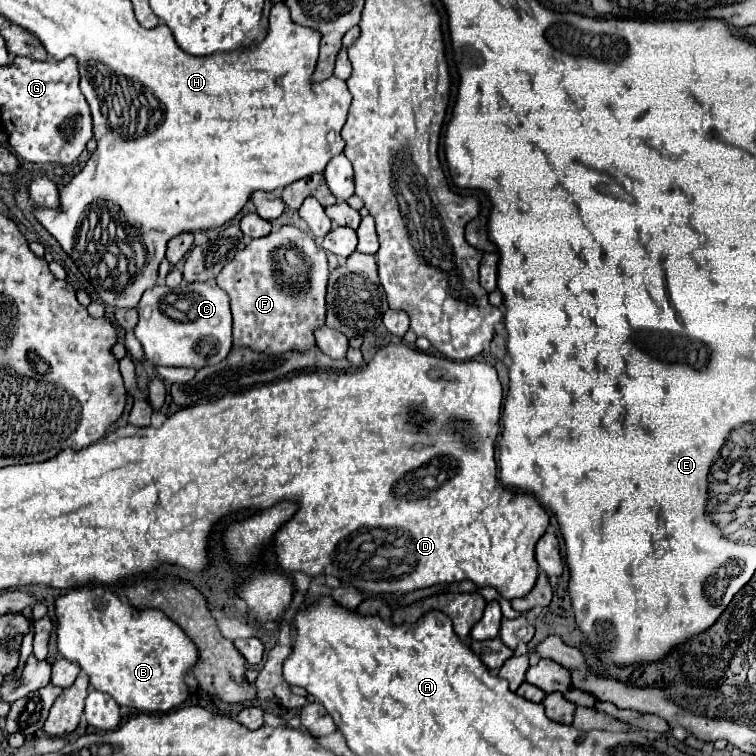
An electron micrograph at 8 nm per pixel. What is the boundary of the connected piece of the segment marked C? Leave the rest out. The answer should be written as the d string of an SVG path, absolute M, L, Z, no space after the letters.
M188 282L178 288L154 286L144 292L138 304L138 324L134 328L136 338L144 348L144 356L154 366L188 366L188 368L204 368L222 362L232 348L232 314L228 294L210 282Z

